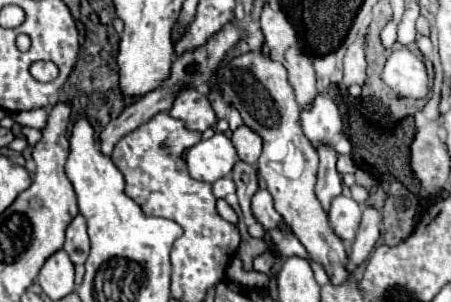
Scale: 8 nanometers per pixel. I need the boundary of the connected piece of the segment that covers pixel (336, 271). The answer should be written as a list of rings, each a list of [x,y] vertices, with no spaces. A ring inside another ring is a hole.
[[[243,53],[221,65],[219,91],[227,99],[227,103],[241,113],[243,123],[251,131],[257,131],[257,135],[261,135],[263,139],[263,153],[259,157],[257,169],[259,175],[265,179],[269,193],[273,195],[275,209],[293,229],[293,235],[303,243],[309,255],[325,267],[331,283],[343,283],[349,277],[345,271],[347,253],[341,239],[331,229],[319,199],[315,197],[319,155],[301,131],[301,107],[295,101],[293,87],[289,87],[285,67],[265,57],[263,53]]]

